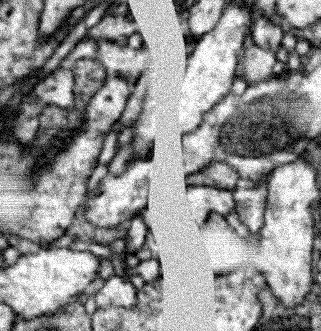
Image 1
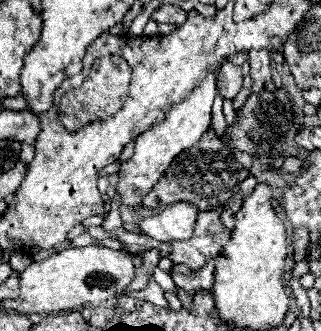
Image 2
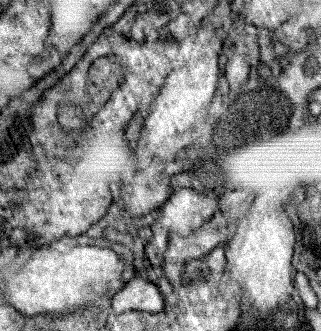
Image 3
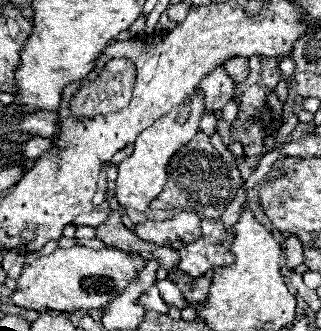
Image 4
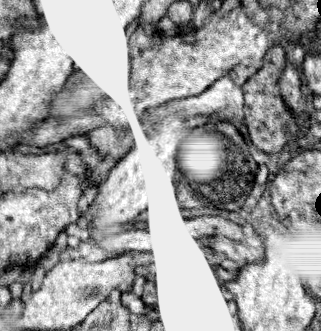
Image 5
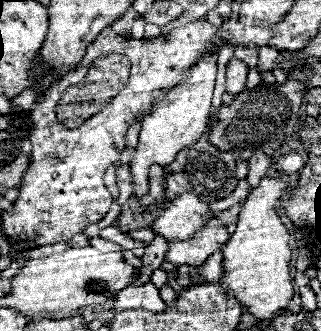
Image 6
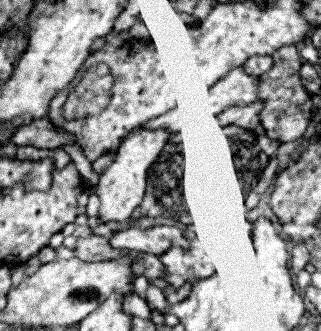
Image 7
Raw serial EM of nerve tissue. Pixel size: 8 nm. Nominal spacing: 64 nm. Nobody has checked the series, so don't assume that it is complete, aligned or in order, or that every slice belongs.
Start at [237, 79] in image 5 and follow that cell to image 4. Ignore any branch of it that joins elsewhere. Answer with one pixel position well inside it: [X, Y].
[238, 68]

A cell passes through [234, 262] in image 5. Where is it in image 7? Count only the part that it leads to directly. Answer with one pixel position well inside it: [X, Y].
[183, 266]

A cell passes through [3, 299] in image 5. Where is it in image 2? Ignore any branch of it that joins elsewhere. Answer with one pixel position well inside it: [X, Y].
[1, 272]

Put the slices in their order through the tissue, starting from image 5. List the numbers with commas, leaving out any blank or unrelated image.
5, 7, 4, 2, 6, 3, 1

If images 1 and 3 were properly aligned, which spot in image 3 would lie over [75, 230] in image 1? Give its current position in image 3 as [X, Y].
[99, 225]

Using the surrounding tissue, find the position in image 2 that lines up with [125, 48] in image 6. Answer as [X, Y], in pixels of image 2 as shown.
[122, 50]

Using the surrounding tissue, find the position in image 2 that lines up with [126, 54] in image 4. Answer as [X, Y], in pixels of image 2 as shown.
[115, 54]

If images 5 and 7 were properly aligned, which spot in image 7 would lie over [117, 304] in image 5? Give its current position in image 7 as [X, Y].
[119, 308]

